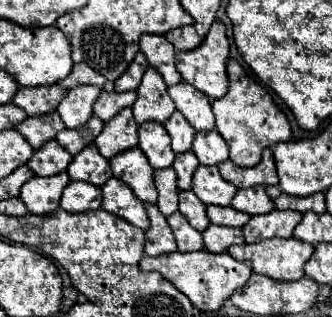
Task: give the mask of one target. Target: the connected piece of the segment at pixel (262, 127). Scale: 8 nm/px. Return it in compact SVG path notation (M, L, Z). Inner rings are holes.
M235 59L227 61L229 91L225 97L212 102L212 111L217 121L217 131L229 145L231 161L239 167L253 167L261 159L261 151L281 141L291 139L291 127L281 109L273 103L269 91L259 85Z

